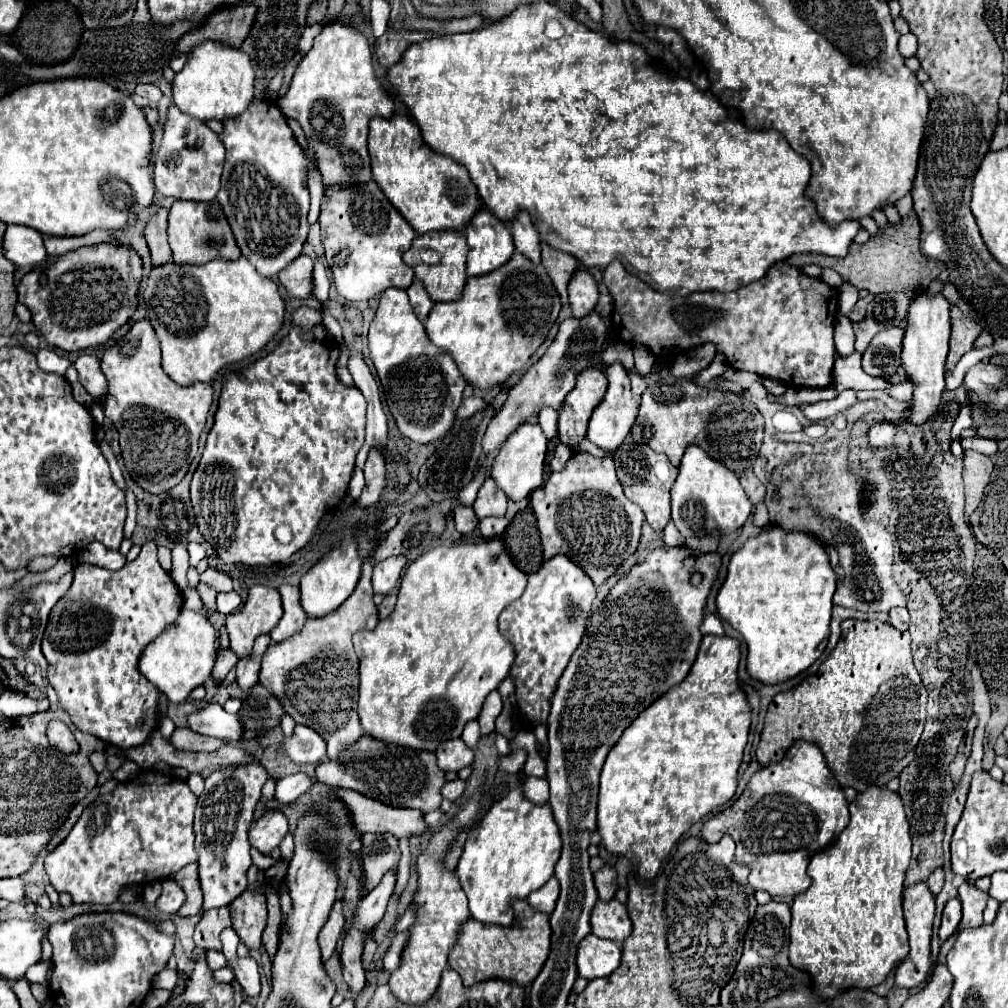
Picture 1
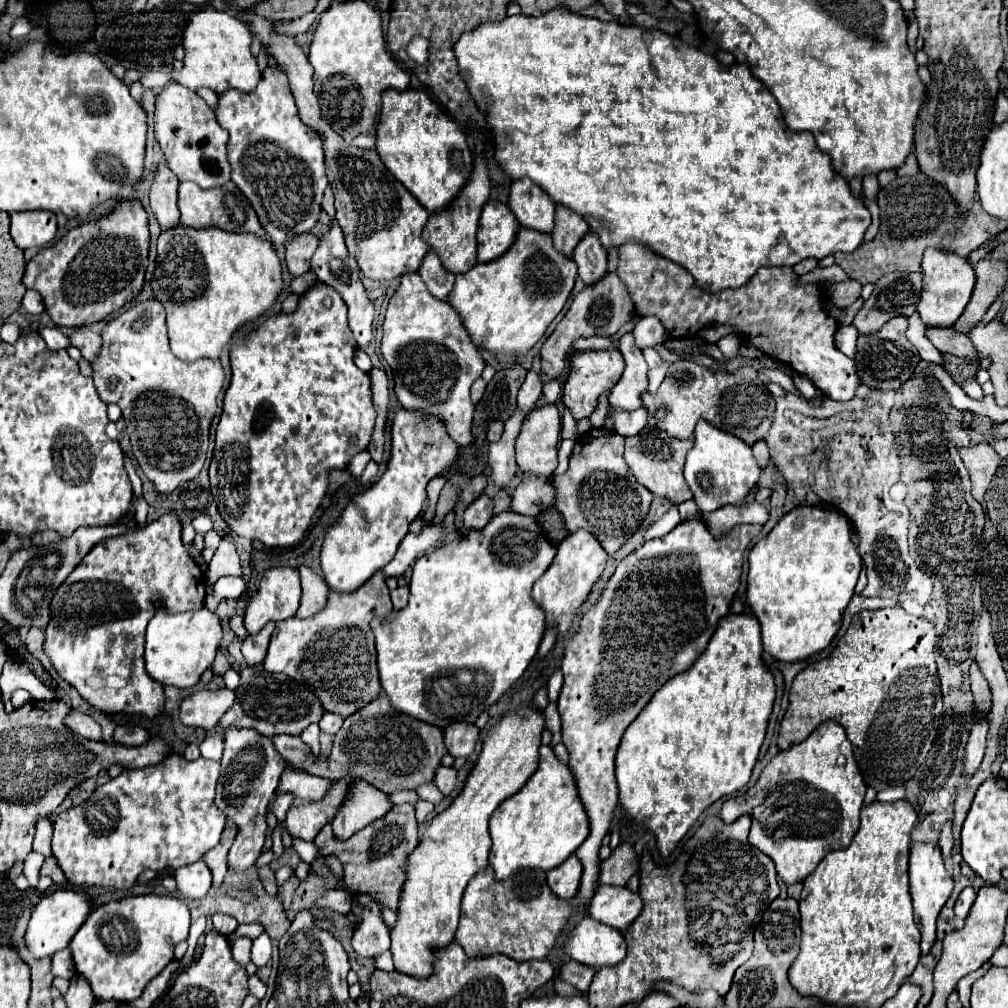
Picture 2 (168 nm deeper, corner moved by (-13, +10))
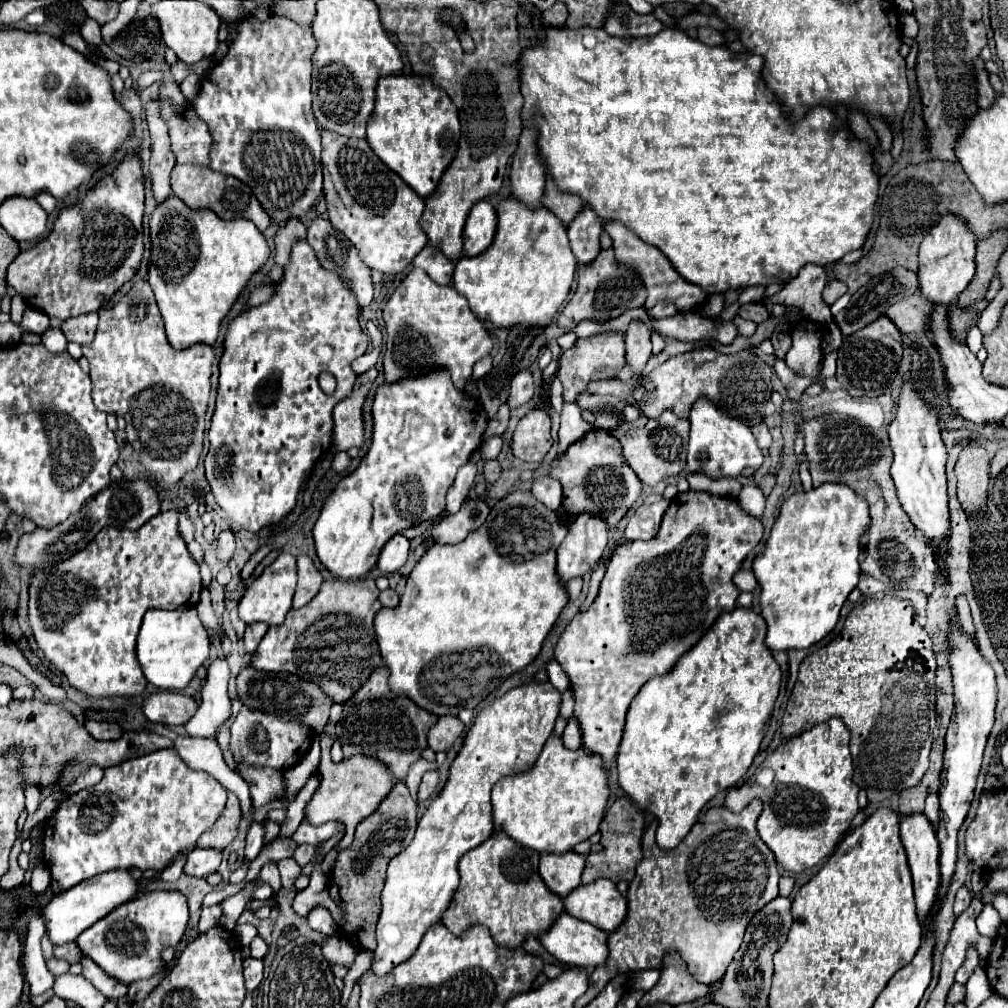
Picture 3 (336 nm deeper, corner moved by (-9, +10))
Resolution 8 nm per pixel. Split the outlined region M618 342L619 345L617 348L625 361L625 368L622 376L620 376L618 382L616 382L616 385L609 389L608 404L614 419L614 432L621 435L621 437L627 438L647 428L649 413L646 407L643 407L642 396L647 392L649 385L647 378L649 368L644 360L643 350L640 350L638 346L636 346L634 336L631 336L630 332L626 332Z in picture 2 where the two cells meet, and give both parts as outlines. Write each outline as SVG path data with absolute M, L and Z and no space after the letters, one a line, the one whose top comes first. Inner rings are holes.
M626 332L618 342L617 348L625 361L625 368L616 385L609 389L608 404L610 411L630 412L643 406L642 396L649 385L649 368L643 350L636 346L630 332Z
M640 406L630 412L612 411L614 419L614 432L627 438L647 428L648 411L646 407Z

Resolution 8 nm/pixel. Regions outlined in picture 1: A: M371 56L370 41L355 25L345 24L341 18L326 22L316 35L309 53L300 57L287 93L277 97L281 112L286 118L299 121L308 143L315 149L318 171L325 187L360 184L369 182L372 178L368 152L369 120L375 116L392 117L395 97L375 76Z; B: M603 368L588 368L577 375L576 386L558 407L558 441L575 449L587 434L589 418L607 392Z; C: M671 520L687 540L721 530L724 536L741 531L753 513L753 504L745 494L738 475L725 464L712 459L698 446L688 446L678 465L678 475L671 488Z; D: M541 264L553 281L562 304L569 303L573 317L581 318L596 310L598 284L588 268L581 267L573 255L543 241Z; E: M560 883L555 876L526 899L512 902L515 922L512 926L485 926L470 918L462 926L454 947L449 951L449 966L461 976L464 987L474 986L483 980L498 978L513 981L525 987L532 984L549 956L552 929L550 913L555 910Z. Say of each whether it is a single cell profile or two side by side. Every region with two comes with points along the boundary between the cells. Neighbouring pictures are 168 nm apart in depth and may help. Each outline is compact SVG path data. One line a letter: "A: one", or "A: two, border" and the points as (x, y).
A: one
B: one
C: one
D: two, border (579, 265), (568, 281), (568, 302)
E: two, border (527, 898), (526, 900), (534, 909), (544, 912), (549, 916)

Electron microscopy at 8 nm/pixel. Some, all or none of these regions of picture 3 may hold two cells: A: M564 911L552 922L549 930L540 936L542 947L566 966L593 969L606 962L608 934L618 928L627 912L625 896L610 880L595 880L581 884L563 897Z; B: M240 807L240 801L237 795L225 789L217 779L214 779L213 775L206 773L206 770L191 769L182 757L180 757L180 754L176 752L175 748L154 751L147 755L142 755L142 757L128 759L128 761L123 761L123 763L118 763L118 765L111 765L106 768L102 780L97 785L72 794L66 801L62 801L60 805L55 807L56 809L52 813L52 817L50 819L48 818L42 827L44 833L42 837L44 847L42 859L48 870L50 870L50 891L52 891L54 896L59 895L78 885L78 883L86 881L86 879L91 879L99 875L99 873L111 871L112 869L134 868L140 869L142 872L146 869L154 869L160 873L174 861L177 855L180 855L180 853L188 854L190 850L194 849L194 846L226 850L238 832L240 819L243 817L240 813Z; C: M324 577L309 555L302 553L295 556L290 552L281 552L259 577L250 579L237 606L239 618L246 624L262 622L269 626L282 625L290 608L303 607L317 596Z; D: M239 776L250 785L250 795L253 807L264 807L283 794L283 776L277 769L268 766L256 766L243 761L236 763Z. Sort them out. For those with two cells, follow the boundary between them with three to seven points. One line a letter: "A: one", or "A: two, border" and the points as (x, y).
A: two, border (564, 911), (575, 918), (585, 920), (597, 926), (607, 934)
B: two, border (229, 792), (221, 812), (197, 839), (196, 845)
C: two, border (297, 556), (296, 584), (292, 597), (293, 607)
D: one

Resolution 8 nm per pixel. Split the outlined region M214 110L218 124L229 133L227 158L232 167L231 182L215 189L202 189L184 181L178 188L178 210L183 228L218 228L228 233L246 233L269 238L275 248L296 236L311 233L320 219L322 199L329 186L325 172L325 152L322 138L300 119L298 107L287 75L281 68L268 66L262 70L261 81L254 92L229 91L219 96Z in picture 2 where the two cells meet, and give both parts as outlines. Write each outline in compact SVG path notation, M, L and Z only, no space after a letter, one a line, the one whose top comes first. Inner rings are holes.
M268 66L262 70L261 81L254 92L229 91L222 93L218 101L214 113L218 124L229 133L227 158L232 167L231 182L238 186L245 200L250 202L271 245L277 248L296 236L311 233L321 220L322 196L329 186L325 172L324 145L318 133L300 119L287 75L279 66Z
M181 182L178 188L178 210L180 210L180 224L183 228L198 230L218 228L228 233L246 233L261 238L267 236L250 202L245 200L238 186L232 182L208 190L202 189L193 182Z

